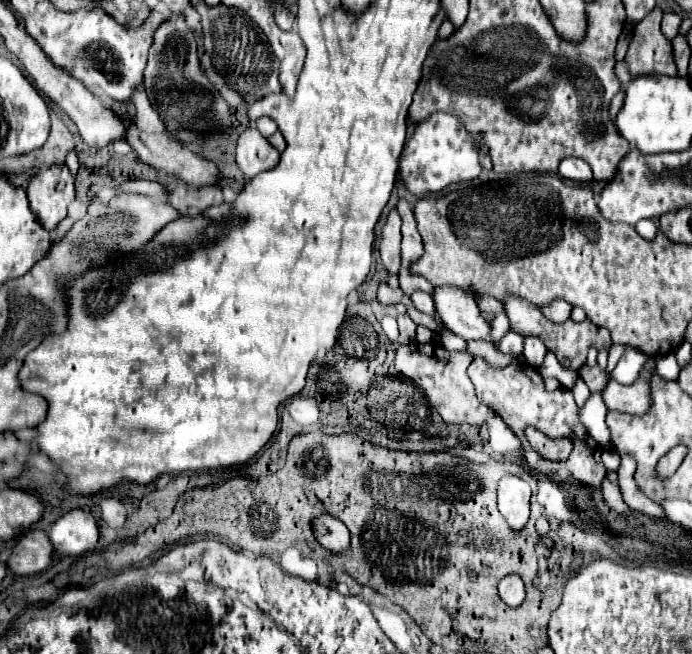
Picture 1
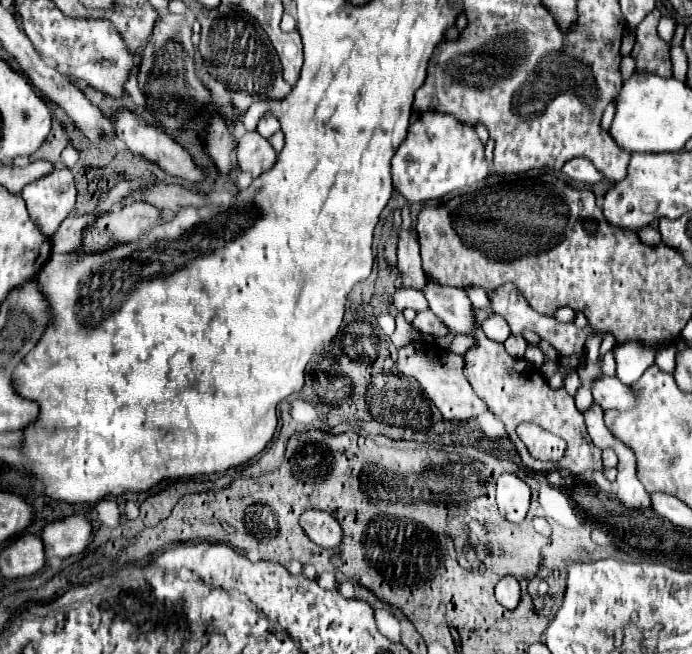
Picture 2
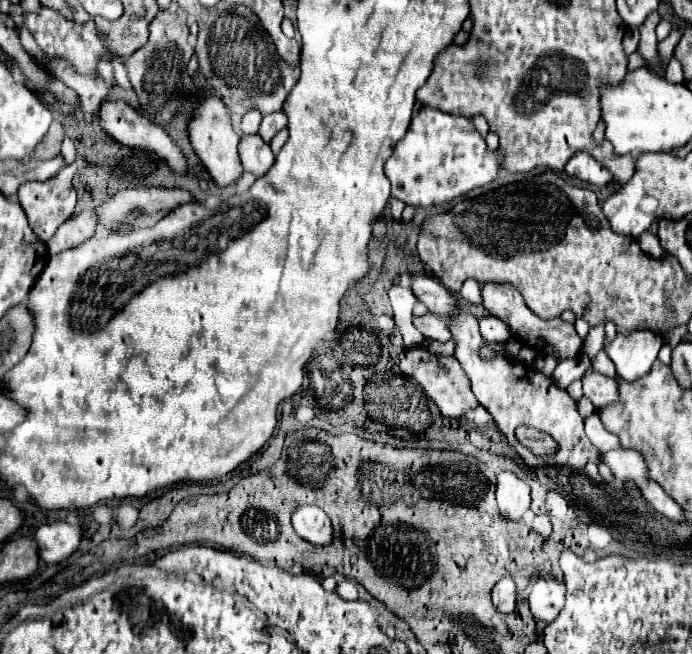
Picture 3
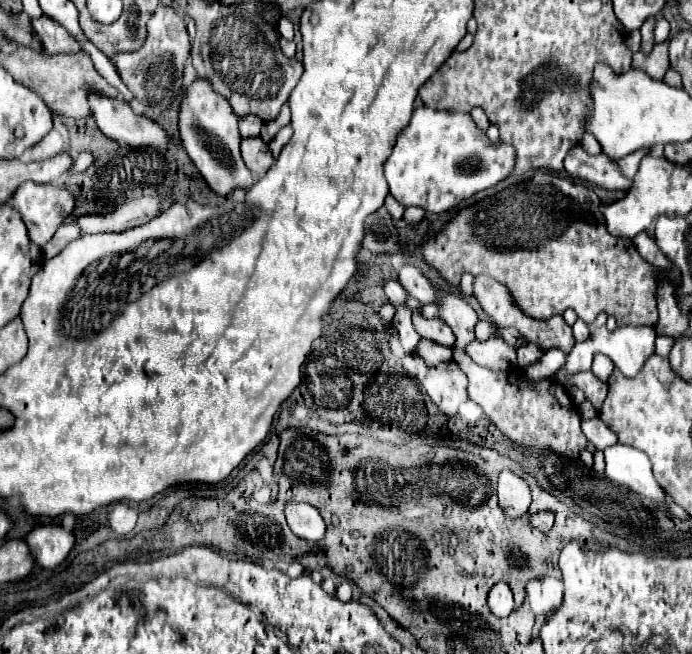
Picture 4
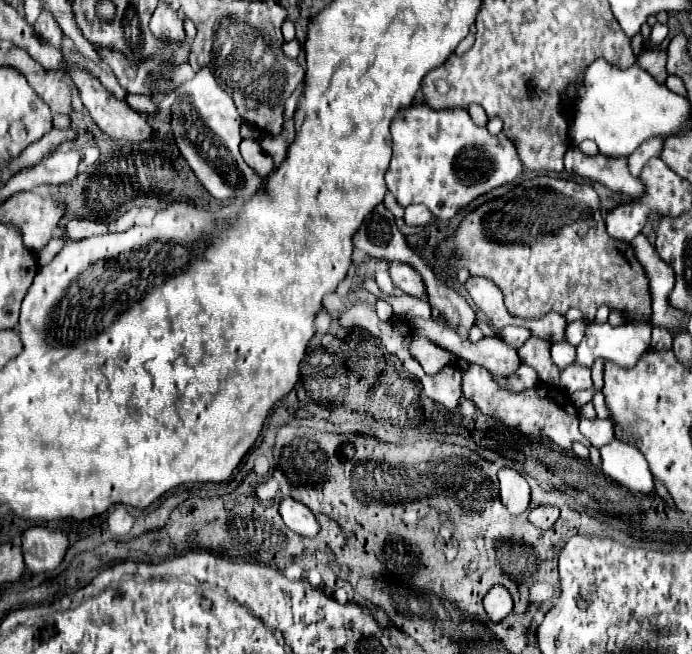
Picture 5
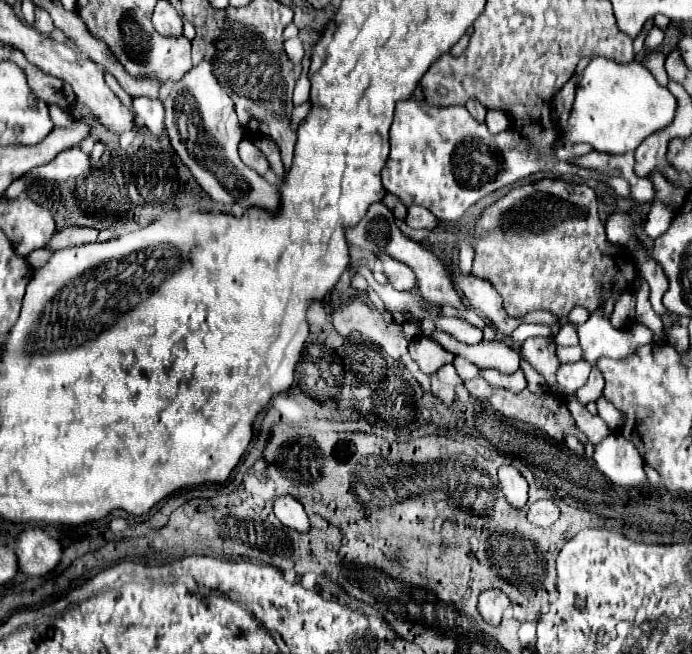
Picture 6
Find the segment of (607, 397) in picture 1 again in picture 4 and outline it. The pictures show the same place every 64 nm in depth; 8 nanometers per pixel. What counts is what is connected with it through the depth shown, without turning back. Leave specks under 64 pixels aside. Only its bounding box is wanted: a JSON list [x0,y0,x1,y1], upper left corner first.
[566,372,608,410]

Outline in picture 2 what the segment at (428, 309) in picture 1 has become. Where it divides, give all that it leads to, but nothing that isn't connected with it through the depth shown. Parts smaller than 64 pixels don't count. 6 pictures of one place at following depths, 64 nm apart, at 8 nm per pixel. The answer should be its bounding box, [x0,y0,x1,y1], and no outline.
[394,288,428,312]

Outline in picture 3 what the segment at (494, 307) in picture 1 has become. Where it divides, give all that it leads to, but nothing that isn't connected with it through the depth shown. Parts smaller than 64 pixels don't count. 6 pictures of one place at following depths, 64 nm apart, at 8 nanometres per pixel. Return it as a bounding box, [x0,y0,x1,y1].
[460,280,482,304]

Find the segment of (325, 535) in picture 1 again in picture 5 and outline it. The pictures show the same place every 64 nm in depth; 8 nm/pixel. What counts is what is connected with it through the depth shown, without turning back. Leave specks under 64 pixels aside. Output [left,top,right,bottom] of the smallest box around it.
[280,496,320,538]

